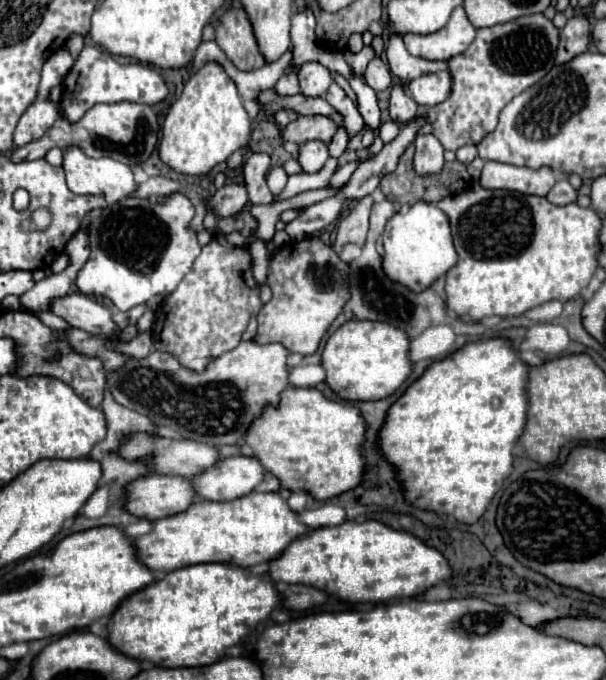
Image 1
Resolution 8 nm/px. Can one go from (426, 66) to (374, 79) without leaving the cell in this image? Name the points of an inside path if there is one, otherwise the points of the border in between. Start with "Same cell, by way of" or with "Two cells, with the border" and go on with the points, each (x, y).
Two cells, with the border (384, 57), (384, 60), (386, 60), (390, 72), (393, 74), (393, 77), (395, 79)

